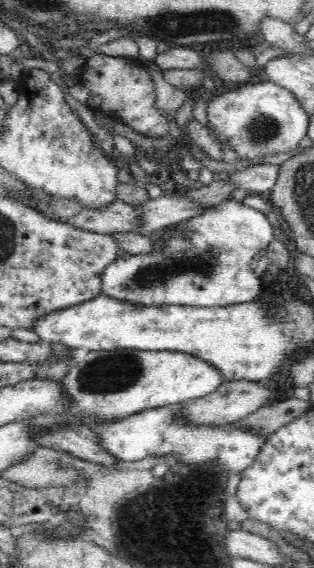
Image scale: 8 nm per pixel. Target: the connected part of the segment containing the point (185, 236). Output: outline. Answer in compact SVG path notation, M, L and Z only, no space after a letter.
M235 199L223 200L167 230L172 232L169 237L156 234L156 238L153 239L155 251L135 255L127 253L123 258L111 262L104 269L100 295L109 295L119 301L129 301L141 306L160 307L165 304L221 307L253 301L261 294L263 283L255 276L251 263L260 251L266 250L274 240L274 227L269 224L263 212L247 207Z

